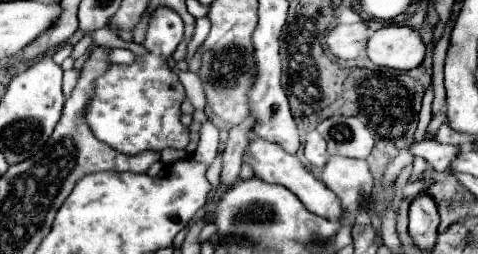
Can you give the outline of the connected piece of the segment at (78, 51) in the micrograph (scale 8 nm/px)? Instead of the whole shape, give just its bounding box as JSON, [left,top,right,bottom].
[72,32,92,62]

